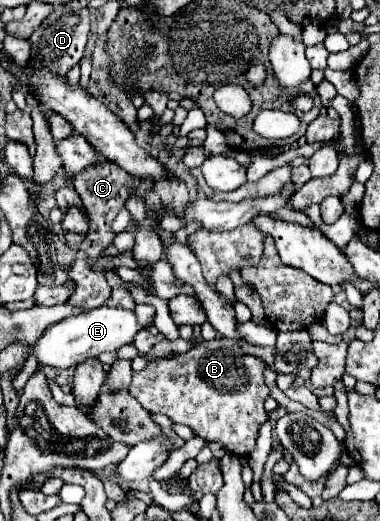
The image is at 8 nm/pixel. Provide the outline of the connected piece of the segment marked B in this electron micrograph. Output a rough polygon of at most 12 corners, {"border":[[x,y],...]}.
{"border":[[217,336],[147,362],[149,412],[249,456],[265,362]]}

